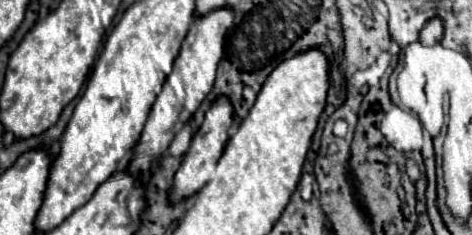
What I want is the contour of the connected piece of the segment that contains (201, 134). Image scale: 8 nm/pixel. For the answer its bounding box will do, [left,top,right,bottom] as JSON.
[171,96,235,202]

